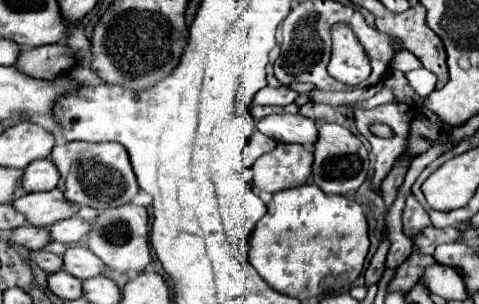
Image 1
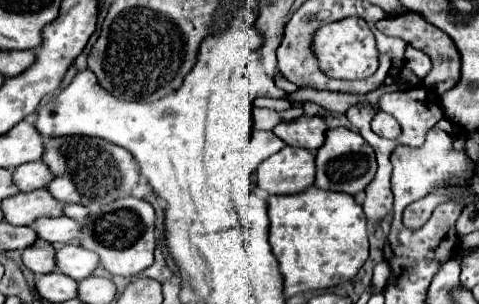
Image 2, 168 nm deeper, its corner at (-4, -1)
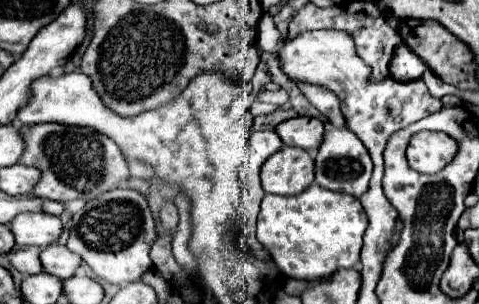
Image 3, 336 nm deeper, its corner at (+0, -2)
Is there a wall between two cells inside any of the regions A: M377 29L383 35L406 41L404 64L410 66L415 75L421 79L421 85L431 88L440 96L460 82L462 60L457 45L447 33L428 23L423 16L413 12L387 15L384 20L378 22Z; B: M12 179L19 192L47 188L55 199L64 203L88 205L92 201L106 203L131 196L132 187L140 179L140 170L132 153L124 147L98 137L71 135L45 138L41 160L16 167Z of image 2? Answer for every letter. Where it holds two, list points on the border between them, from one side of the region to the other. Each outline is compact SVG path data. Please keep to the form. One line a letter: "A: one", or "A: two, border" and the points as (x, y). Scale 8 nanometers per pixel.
A: two, border (407, 44), (409, 43), (418, 48), (429, 58), (430, 70), (421, 80)
B: two, border (41, 159), (51, 174), (47, 187)

